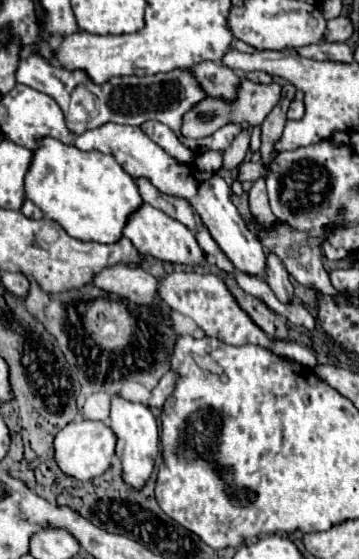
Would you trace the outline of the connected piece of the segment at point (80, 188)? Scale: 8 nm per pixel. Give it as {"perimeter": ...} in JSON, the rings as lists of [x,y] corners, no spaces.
{"perimeter":[[[52,137],[42,139],[40,149],[34,151],[34,159],[26,175],[26,197],[34,201],[48,219],[60,223],[68,235],[80,241],[96,241],[106,245],[118,243],[124,237],[124,223],[128,223],[132,211],[142,205],[136,181],[120,167],[120,163],[116,163],[114,155],[106,155],[100,151],[80,151]]]}

